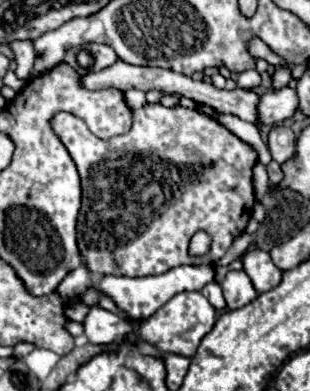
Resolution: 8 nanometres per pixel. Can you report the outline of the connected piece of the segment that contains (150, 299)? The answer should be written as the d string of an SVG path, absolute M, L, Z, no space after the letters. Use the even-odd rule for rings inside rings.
M179 266L171 272L159 274L159 276L145 276L145 278L127 278L127 276L103 276L101 280L95 280L95 288L101 294L111 296L119 308L125 312L129 320L139 320L151 316L157 308L161 308L167 300L171 300L175 294L185 290L201 290L205 284L213 282L213 266Z

